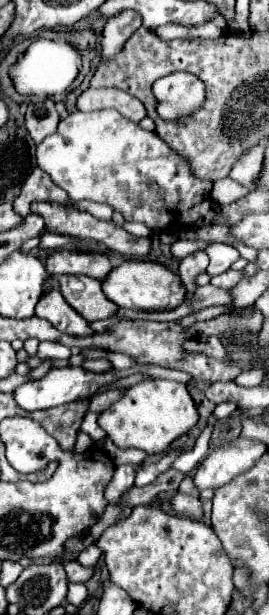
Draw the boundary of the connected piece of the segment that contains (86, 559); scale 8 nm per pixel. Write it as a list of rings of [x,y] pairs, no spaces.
[[[92,544],[79,554],[77,560],[81,565],[90,567],[97,564],[101,554],[101,549],[97,545]]]

